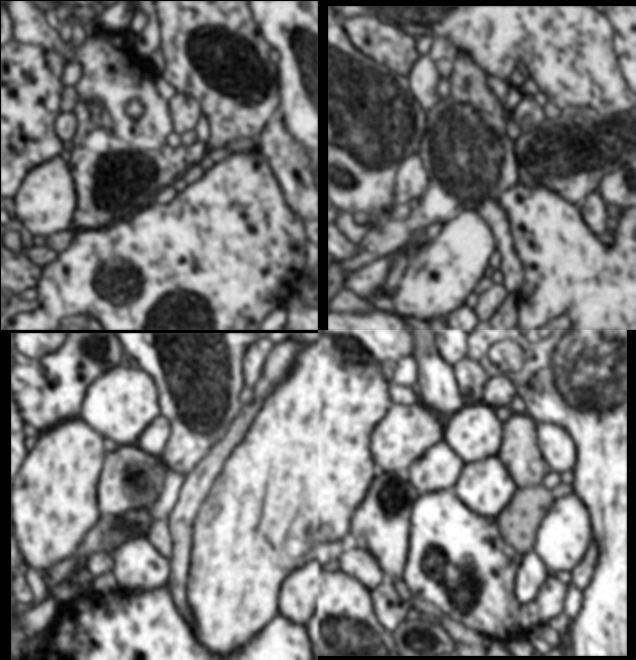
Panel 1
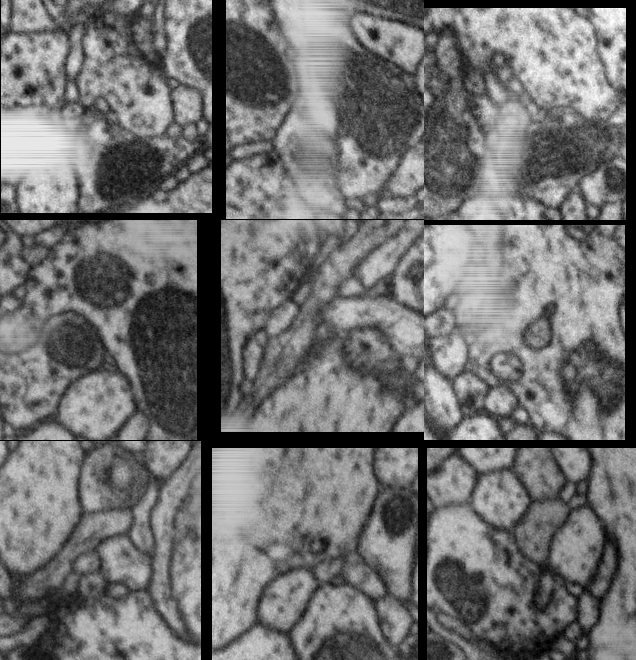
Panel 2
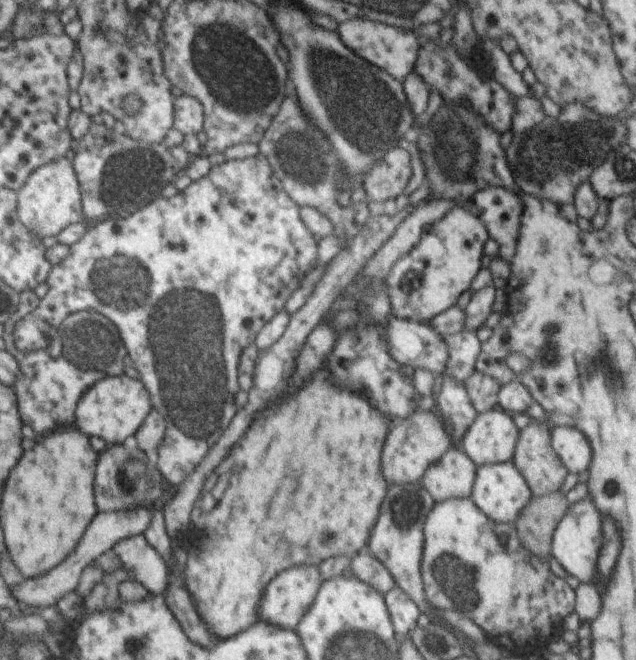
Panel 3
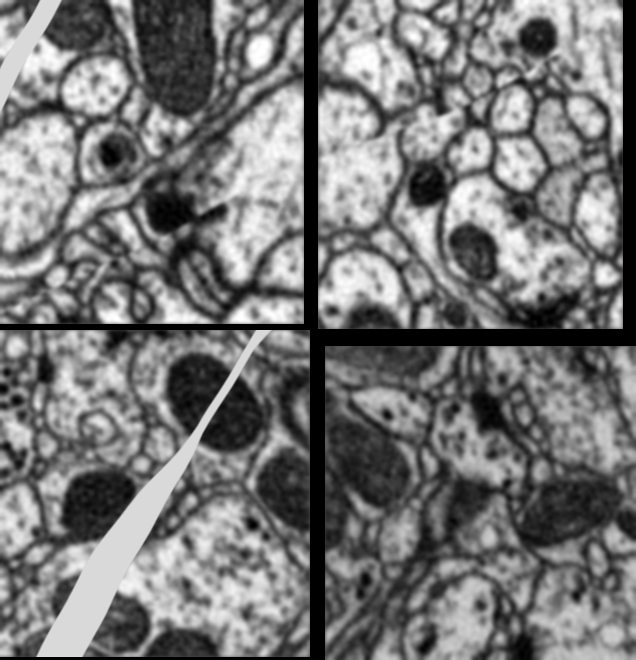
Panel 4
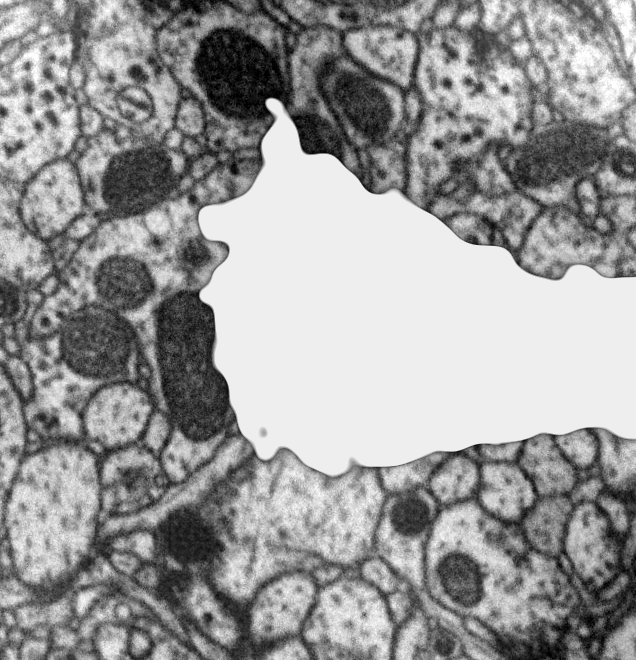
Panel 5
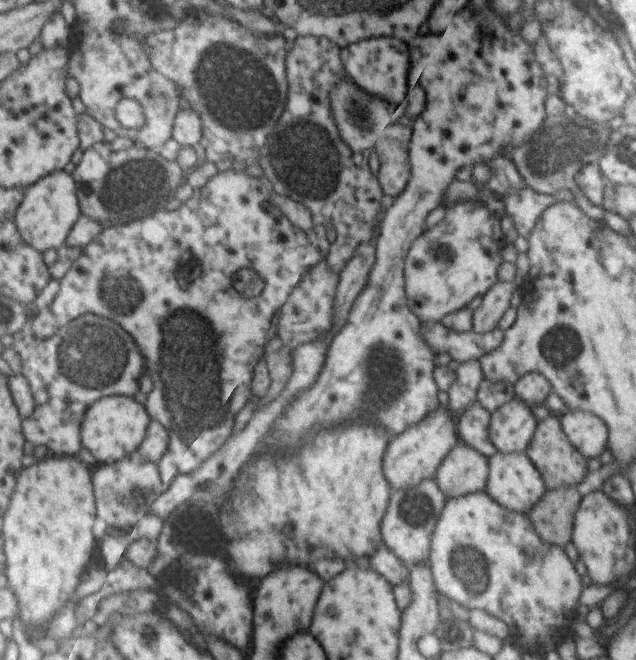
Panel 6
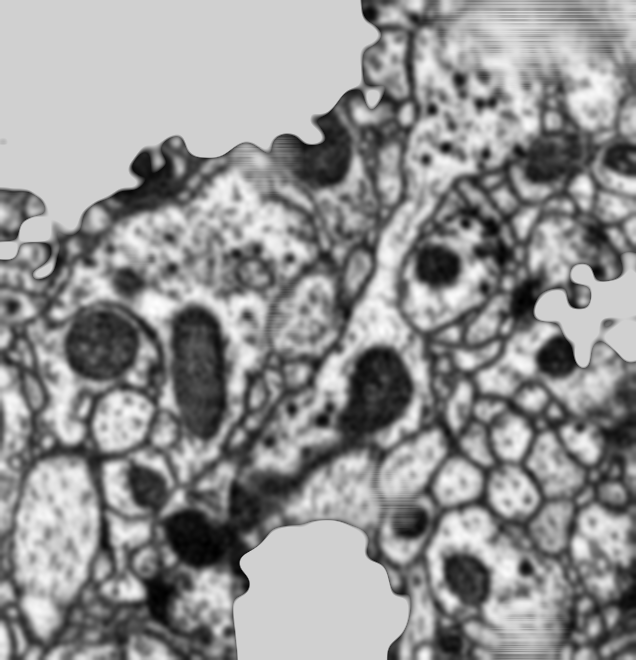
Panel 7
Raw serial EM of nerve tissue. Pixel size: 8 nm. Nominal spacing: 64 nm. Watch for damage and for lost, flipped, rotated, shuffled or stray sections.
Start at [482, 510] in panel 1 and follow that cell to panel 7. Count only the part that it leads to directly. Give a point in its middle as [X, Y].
[511, 492]

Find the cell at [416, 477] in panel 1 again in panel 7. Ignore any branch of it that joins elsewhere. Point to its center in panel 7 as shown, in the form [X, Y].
[459, 482]

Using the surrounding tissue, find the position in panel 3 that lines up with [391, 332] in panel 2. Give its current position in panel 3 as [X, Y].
[383, 340]

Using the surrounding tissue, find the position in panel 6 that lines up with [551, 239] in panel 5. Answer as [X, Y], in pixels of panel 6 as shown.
[557, 229]

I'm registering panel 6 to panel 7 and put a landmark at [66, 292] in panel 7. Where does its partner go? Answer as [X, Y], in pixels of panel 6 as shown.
[60, 302]

